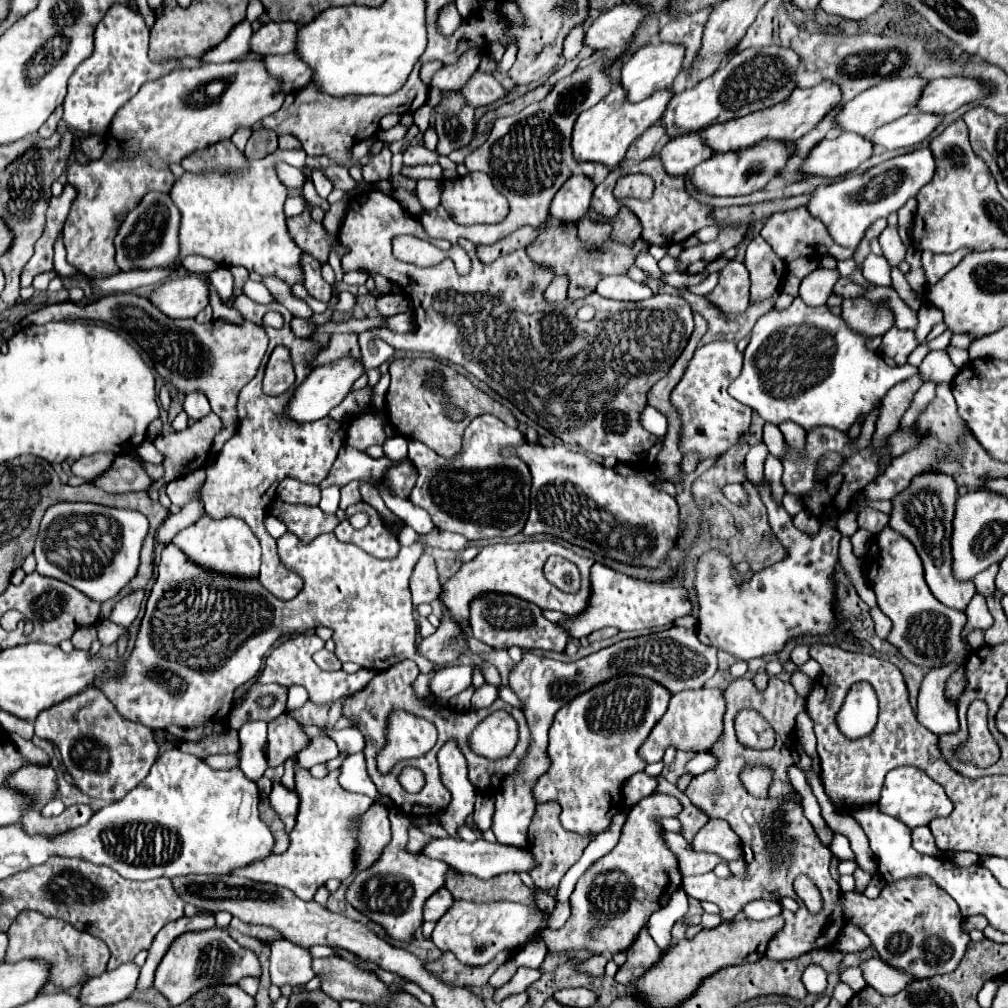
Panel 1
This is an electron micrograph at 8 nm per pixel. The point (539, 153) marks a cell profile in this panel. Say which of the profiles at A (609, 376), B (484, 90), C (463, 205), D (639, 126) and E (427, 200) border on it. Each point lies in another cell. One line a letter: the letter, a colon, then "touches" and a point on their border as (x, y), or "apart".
A: touches (430, 234)
B: apart
C: touches (481, 223)
D: touches (575, 121)
E: touches (433, 209)

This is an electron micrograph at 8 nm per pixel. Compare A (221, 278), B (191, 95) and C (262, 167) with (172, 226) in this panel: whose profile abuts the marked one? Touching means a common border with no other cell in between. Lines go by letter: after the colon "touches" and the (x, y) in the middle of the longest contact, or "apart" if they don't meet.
A: apart
B: touches (143, 196)
C: touches (178, 239)

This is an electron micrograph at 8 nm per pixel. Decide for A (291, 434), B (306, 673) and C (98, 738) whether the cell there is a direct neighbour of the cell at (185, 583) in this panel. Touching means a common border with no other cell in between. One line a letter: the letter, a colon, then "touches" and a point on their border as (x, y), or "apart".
A: touches (291, 570)
B: touches (371, 668)
C: touches (123, 715)

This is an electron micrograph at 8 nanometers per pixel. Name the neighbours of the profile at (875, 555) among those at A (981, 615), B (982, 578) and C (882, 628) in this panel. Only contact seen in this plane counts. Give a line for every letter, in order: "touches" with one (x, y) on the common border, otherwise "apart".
A: touches (965, 624)
B: apart
C: touches (888, 619)

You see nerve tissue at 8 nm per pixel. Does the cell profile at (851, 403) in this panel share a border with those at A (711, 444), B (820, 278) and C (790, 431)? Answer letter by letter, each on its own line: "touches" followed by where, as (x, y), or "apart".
A: touches (731, 383)
B: touches (808, 304)
C: touches (795, 422)

